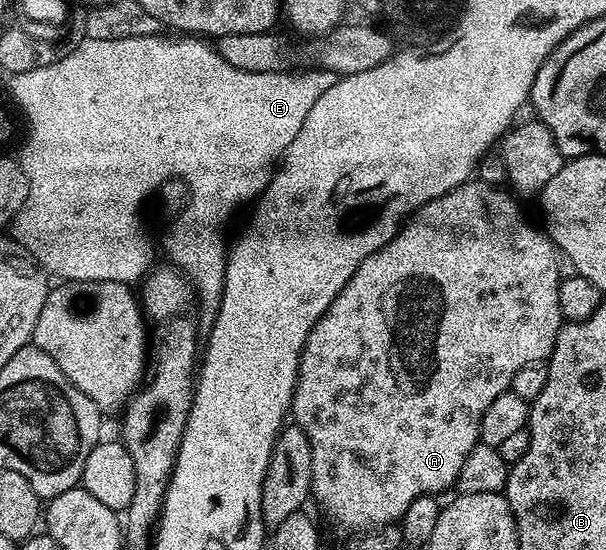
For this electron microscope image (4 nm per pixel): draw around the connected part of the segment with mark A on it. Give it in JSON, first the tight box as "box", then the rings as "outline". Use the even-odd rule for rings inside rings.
{"box":[291,180,563,532],"outline":[[[470,180],[461,186],[449,190],[443,196],[439,196],[435,200],[428,202],[426,206],[421,207],[404,226],[401,227],[399,233],[388,242],[383,248],[379,248],[379,252],[375,252],[371,256],[367,256],[367,260],[363,260],[363,264],[359,264],[359,268],[355,272],[355,276],[351,276],[351,280],[347,280],[347,284],[343,288],[343,292],[339,292],[339,296],[335,296],[335,300],[327,308],[327,312],[315,324],[315,328],[311,328],[311,332],[305,341],[305,347],[301,353],[301,363],[299,364],[299,372],[297,373],[297,387],[293,393],[293,404],[291,407],[291,418],[296,426],[303,428],[303,432],[307,432],[307,440],[311,440],[311,498],[315,503],[321,505],[321,510],[338,526],[341,530],[353,530],[349,532],[369,532],[374,528],[384,528],[390,524],[396,523],[403,516],[403,512],[407,512],[407,504],[411,504],[411,500],[415,500],[420,494],[432,494],[441,496],[445,489],[452,487],[456,483],[459,476],[459,468],[463,468],[463,460],[467,460],[467,456],[471,452],[471,448],[479,445],[481,440],[481,421],[483,420],[483,412],[487,412],[487,407],[495,400],[495,396],[506,393],[513,385],[513,377],[515,372],[519,372],[519,368],[527,368],[528,366],[536,366],[544,363],[549,355],[553,353],[557,337],[563,325],[561,309],[559,308],[559,288],[561,287],[561,279],[563,271],[557,267],[557,258],[559,259],[559,251],[553,245],[553,239],[540,225],[537,226],[508,198],[503,192],[504,189],[498,188],[496,185],[489,185],[480,180]]]}

